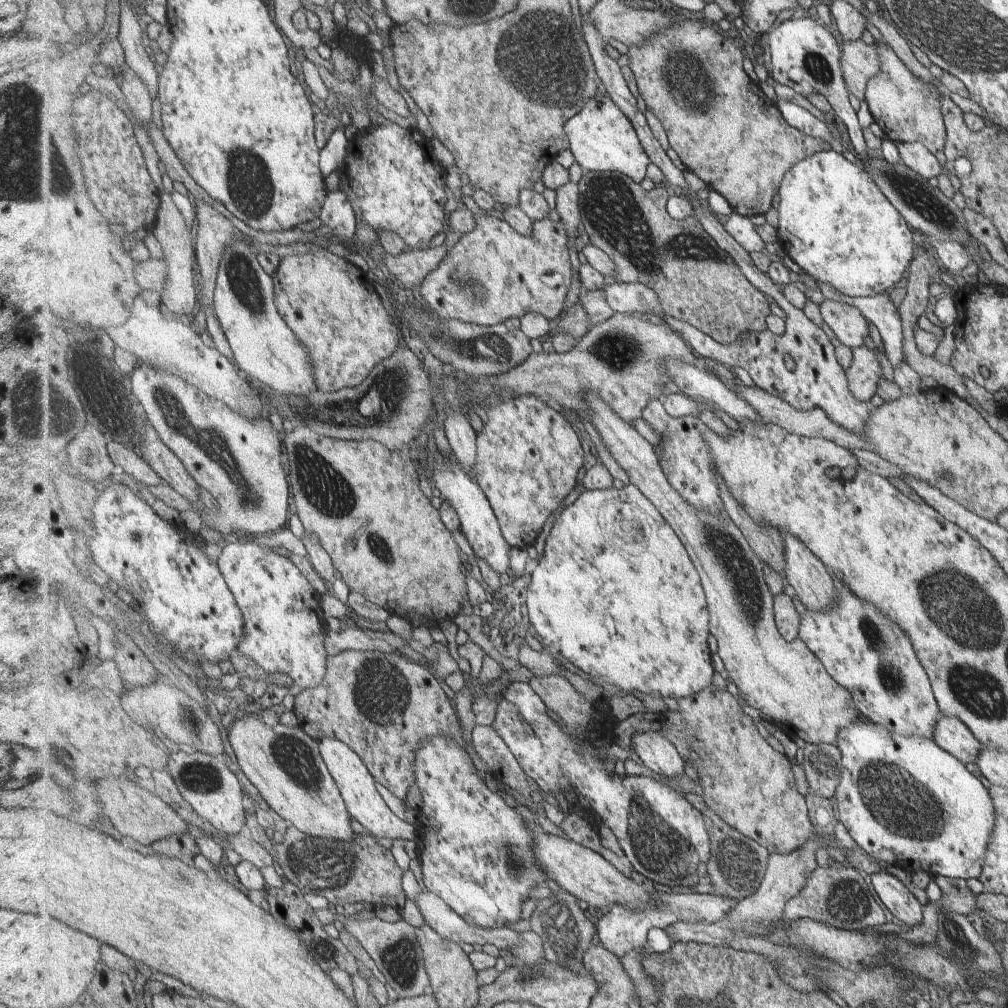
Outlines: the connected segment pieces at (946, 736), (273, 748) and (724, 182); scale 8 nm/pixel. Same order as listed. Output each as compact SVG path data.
M942 712L934 730L933 741L963 764L975 763L982 748L981 742L973 736L968 726L956 716L945 716Z
M250 715L234 722L230 730L230 741L233 758L278 817L284 818L291 826L297 827L309 837L338 840L343 844L354 842L354 818L333 773L322 757L320 742L310 736L308 730L301 725L295 728L280 723L270 726L263 722L261 716L254 718Z
M698 20L680 22L677 25L668 27L665 31L660 31L653 36L651 41L644 45L637 45L631 48L628 54L630 59L628 66L636 74L641 96L646 101L649 111L658 116L658 119L666 128L671 141L671 147L677 151L677 154L681 157L689 171L696 173L706 184L711 185L713 189L720 192L731 203L735 213L749 218L760 214L765 215L772 208L774 196L780 194L781 185L784 183L785 177L806 158L825 151L832 151L834 149L833 145L825 139L805 134L802 130L795 128L794 124L786 120L770 90L763 85L756 84L750 78L750 74L746 72L746 68L744 68L744 58L746 58L746 55L742 52L742 48L738 48L731 39L722 36L718 30L714 30L711 22L699 22Z

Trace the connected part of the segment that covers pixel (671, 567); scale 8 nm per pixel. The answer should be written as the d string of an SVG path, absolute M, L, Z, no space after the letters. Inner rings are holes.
M633 483L623 490L614 487L587 490L570 507L564 509L547 540L545 554L538 568L533 572L528 596L528 611L531 623L540 639L543 640L545 648L553 654L562 654L584 673L614 684L624 691L631 693L639 690L652 697L670 696L680 700L698 695L713 686L716 668L714 668L713 648L711 647L713 641L712 614L709 608L708 594L705 592L704 580L701 578L700 570L689 554L689 550L686 549L685 542L677 534L677 530L669 524L661 510Z

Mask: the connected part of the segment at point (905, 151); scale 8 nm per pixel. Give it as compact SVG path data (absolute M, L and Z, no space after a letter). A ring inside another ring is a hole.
M920 142L894 143L901 157L901 162L909 166L913 172L916 172L928 180L934 181L938 178L940 164L936 160L935 154L932 154L925 145Z

